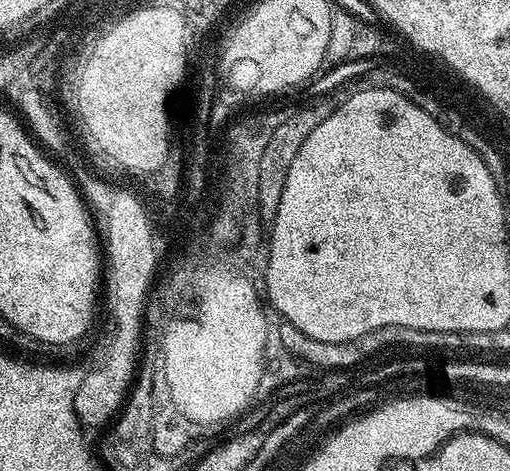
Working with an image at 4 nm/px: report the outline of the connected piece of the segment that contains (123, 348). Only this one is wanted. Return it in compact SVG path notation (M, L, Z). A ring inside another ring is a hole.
M100 178L96 184L89 184L89 194L85 197L91 212L101 212L101 220L105 220L105 225L100 228L103 233L103 304L113 304L113 316L117 316L117 348L113 348L109 364L105 364L97 376L85 374L89 377L89 384L85 384L85 392L75 394L78 421L93 428L108 425L122 411L133 387L139 367L137 356L139 360L143 348L143 330L137 326L137 316L143 320L147 316L147 302L141 296L150 299L153 275L159 272L159 262L153 259L153 242L159 236L153 230L148 210L135 193L113 184Z

